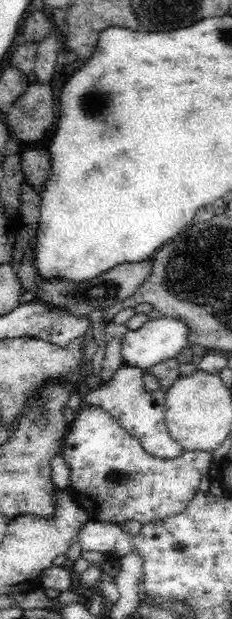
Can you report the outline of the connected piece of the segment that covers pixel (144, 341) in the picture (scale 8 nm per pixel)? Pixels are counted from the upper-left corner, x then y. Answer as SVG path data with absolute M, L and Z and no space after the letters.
M156 316L156 318L150 318L150 322L146 322L142 328L138 330L128 330L124 336L122 336L122 362L124 366L132 366L132 368L152 368L164 360L172 360L180 354L182 348L190 346L194 356L206 356L210 350L204 348L204 346L198 346L198 344L190 344L188 336L192 336L188 332L188 326L178 320L178 318L162 318L162 316Z

